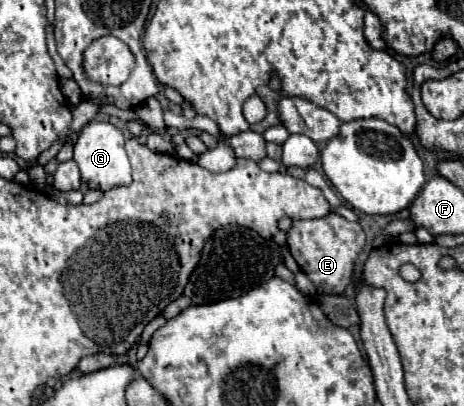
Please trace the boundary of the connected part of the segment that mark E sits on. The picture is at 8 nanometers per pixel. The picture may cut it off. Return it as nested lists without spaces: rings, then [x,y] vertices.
[[[329,213],[325,217],[309,221],[293,219],[291,229],[287,231],[287,245],[301,271],[321,293],[339,295],[351,283],[355,259],[365,245],[365,231],[359,223],[347,221],[337,213]]]

